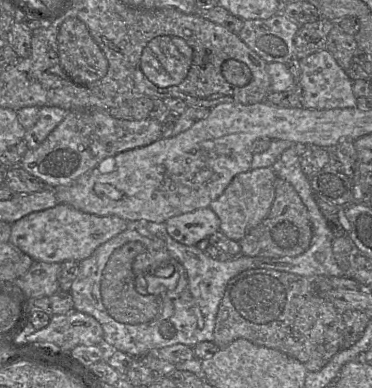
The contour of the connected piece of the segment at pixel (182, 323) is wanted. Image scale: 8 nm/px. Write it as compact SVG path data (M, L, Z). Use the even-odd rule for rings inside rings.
M274 139L266 151L253 154L251 168L272 167L277 177L289 182L299 194L312 223L312 240L304 253L296 257L240 254L231 260L219 261L197 246L174 240L167 232L166 223L129 221L123 232L79 262L79 273L70 290L74 309L91 315L101 324L104 345L109 350L140 357L153 349L175 344L194 347L203 341L213 342L215 320L227 284L246 270L274 269L306 278L346 276L333 255L334 232L317 206L300 161L294 143Z

